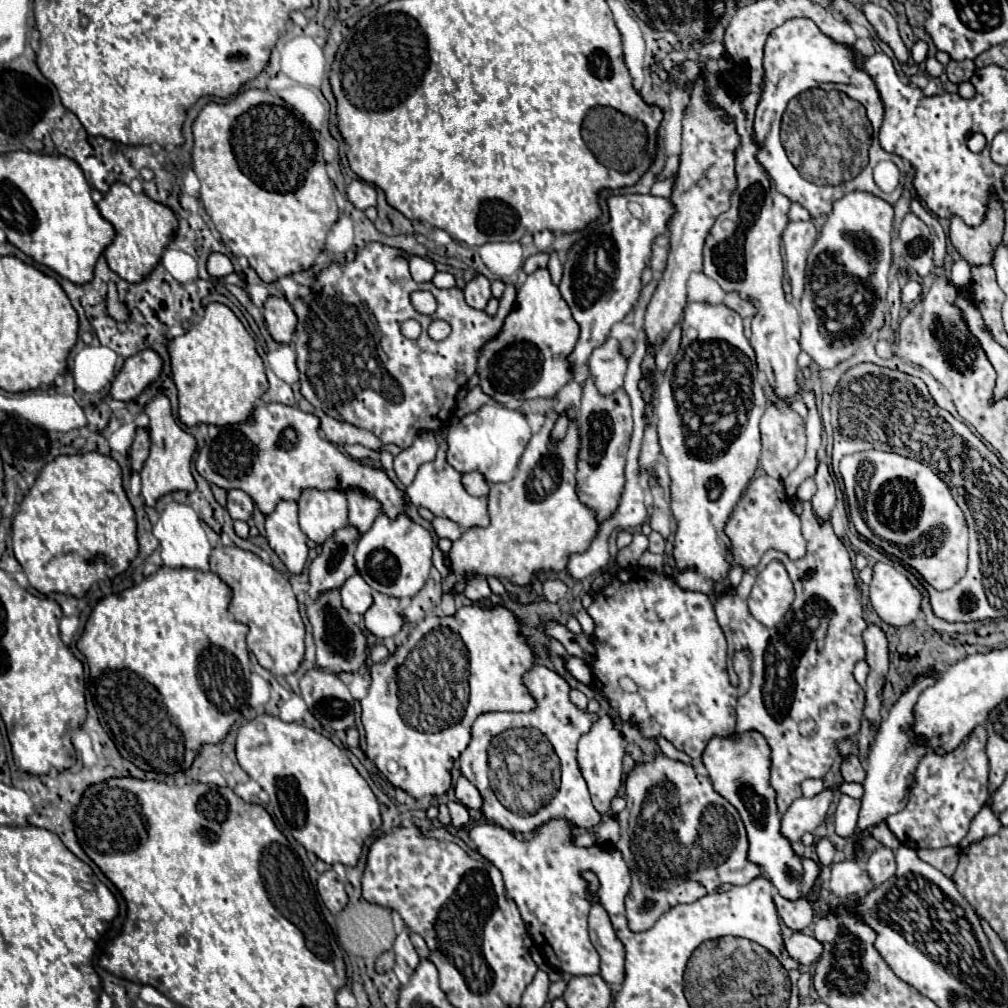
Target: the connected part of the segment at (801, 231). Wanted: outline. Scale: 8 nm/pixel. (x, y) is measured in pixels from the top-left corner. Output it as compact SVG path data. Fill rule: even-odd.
M790 222L782 234L786 250L786 270L790 274L794 302L800 300L806 276L806 258L816 240L816 228L812 222Z

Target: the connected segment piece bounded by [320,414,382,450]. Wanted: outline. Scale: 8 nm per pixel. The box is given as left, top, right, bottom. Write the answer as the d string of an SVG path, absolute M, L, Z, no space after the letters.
M322 414L322 432L326 434L326 438L332 442L332 444L338 444L338 446L344 446L344 444L362 444L366 448L372 448L372 450L378 450L382 446L382 442L368 430L364 428L356 428L354 424L348 424L348 422L342 422L342 420L336 420L328 414Z

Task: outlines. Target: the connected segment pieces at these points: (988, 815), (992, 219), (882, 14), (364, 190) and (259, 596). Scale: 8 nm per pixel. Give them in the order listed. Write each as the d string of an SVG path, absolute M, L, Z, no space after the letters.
M984 806L984 808L976 814L974 822L970 824L970 832L966 834L966 838L964 838L958 846L960 846L960 848L966 848L966 846L972 844L972 842L978 842L978 840L982 840L982 838L994 836L998 830L1000 830L998 816L992 814L990 806Z
M994 196L986 204L986 216L980 226L968 228L960 216L950 218L950 240L954 248L972 266L990 264L992 250L1002 242L1004 234L1004 208Z
M866 4L864 6L864 16L874 26L878 38L882 42L886 42L894 50L894 56L898 58L898 62L906 64L908 58L910 58L910 52L908 52L908 48L904 46L904 42L902 42L902 38L898 34L896 18L888 10L884 10L882 6L878 6L878 4Z
M352 180L350 186L346 188L346 194L348 194L348 200L352 202L352 206L358 210L376 206L376 190L374 190L374 186L370 186L366 182Z
M216 546L210 556L210 570L230 586L232 600L228 612L250 628L246 644L260 666L274 676L296 672L304 658L304 622L288 578L262 562L254 552L238 546Z

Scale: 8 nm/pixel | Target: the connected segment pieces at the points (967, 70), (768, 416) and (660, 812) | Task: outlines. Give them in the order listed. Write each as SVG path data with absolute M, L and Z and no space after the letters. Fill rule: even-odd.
M950 60L948 66L946 66L946 74L948 74L948 80L954 82L954 84L962 84L966 80L970 80L970 76L974 74L976 66L972 60L962 60L962 62L956 62L956 60Z
M768 402L768 408L760 422L760 432L762 432L760 464L768 476L784 480L804 458L804 452L806 452L804 420L800 418L798 412L792 412L792 408L788 408L788 402Z
M658 756L652 764L640 764L626 780L626 800L626 810L618 814L620 840L616 850L622 852L632 874L632 888L626 898L628 926L632 932L652 928L656 920L676 904L692 904L712 894L720 884L744 886L760 876L760 866L748 860L748 836L738 810L712 788L708 778L698 776L694 768L666 756ZM648 900L652 900L650 910L644 908Z

